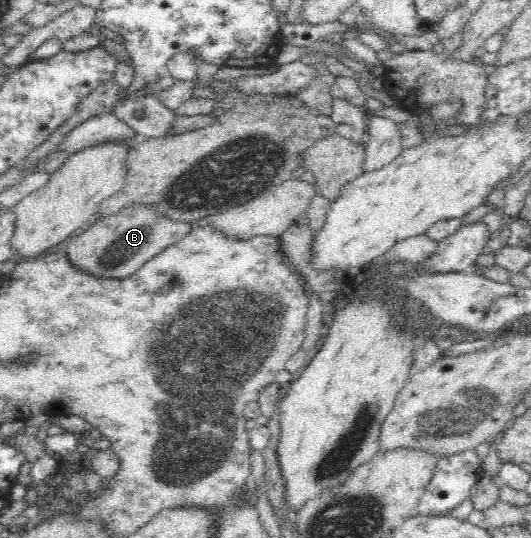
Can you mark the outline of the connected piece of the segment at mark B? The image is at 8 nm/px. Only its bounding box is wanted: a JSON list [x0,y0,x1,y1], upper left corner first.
[62,204,190,279]

